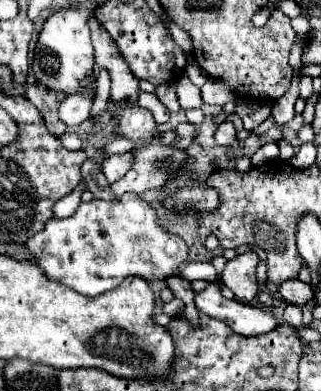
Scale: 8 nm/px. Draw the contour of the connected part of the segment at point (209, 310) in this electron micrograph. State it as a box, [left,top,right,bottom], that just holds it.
[195,283,279,335]

